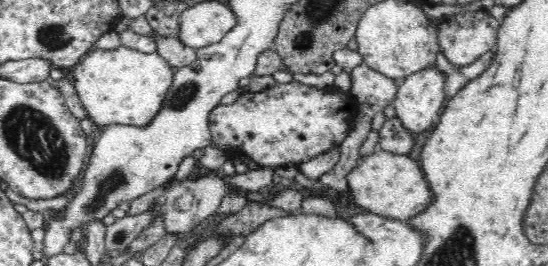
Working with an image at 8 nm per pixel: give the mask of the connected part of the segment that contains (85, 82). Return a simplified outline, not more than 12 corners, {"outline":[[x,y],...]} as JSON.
{"outline":[[93,48],[67,70],[96,133],[145,128],[173,67],[156,52]]}

